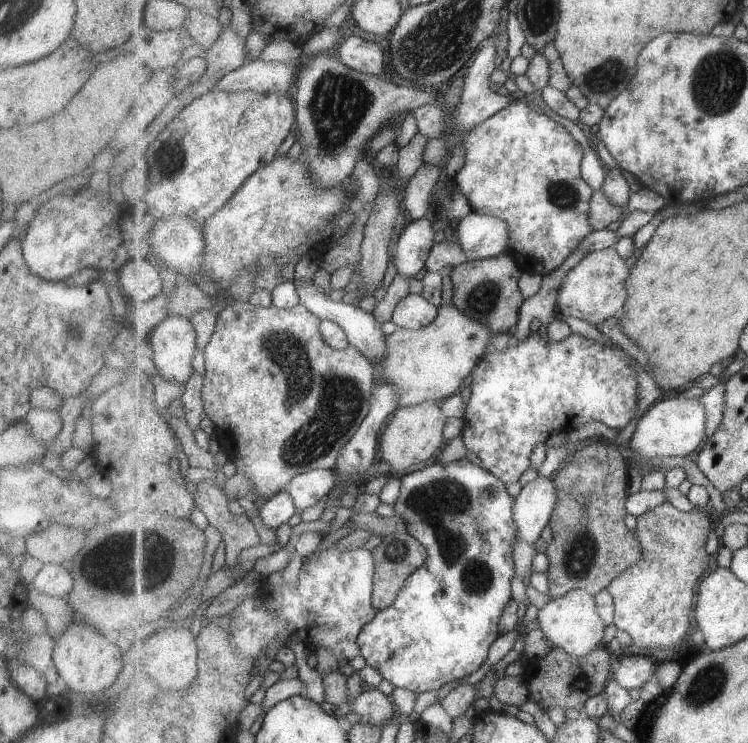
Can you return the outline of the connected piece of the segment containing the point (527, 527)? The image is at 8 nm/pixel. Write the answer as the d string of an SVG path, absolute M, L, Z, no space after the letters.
M554 474L547 477L537 475L521 488L516 500L513 514L521 541L526 541L528 546L533 545L542 538L542 532L550 524L557 506Z

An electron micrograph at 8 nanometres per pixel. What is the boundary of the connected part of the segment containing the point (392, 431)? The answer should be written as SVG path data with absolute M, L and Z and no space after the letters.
M428 400L421 404L409 405L400 408L389 419L384 427L380 441L382 462L394 473L397 470L406 470L408 466L421 464L429 460L441 446L445 439L445 414L441 410L440 402Z

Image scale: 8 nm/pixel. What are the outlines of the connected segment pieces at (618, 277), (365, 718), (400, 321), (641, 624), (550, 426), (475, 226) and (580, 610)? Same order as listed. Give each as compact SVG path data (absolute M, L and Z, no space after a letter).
M615 247L591 251L568 271L562 280L556 298L556 311L565 318L573 316L595 327L601 326L607 318L621 313L627 304L629 300L627 281L631 272L631 266L619 256Z
M368 687L361 696L353 700L353 704L349 707L361 718L360 722L383 727L393 718L396 710L391 695L381 692L378 688Z
M410 294L397 306L392 322L397 328L419 330L435 322L439 313L440 308L429 302L423 294Z
M668 501L647 511L637 518L636 535L643 546L644 556L635 564L617 576L608 586L608 592L614 602L613 623L627 632L635 646L645 653L658 654L659 648L679 648L687 632L691 632L691 612L695 608L695 588L709 572L711 560L715 556L707 552L707 540L714 528L714 516L711 511L698 510L683 512Z
M537 330L535 332L529 332L529 335L525 340L516 343L512 343L509 348L503 351L495 351L485 354L482 359L477 363L476 368L471 374L471 396L469 403L465 409L463 416L464 424L461 432L467 448L473 452L482 462L485 469L489 470L493 474L497 475L505 482L510 484L511 482L517 482L527 468L531 467L531 454L535 450L537 443L546 443L548 438L552 436L552 433L560 431L561 433L568 433L572 431L576 424L583 425L589 422L602 422L610 428L621 429L625 428L635 416L635 409L637 404L637 376L635 365L638 363L631 354L628 354L623 348L619 346L611 346L611 344L605 345L595 342L591 339L587 339L576 333L570 333L559 342L548 342L547 336L542 338L539 336Z
M475 211L456 223L452 231L469 261L499 256L507 251L511 238L509 224L505 220Z
M575 589L565 594L563 598L550 599L539 611L537 616L539 628L543 629L555 647L563 647L573 656L584 657L604 646L603 632L607 624L597 613L594 597L587 589Z

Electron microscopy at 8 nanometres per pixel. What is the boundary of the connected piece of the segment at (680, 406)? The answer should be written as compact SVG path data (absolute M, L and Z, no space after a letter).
M668 395L655 403L638 420L633 435L625 448L628 455L634 458L657 458L682 456L687 458L688 454L695 452L699 446L703 446L707 438L706 423L709 411L705 404L698 398L675 398Z

